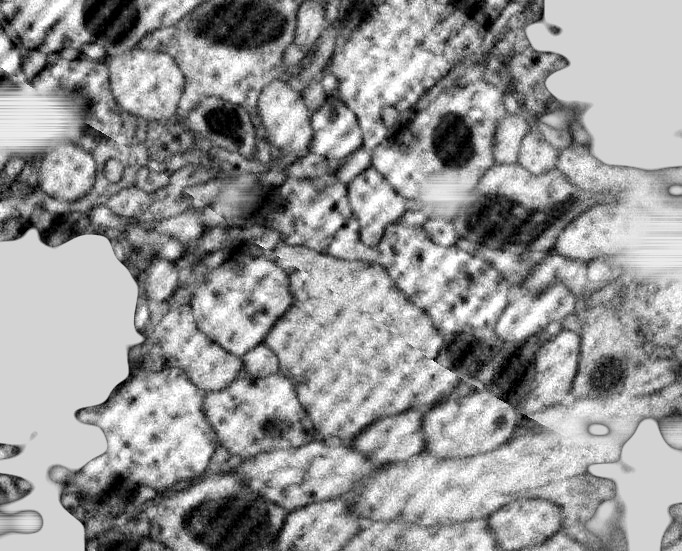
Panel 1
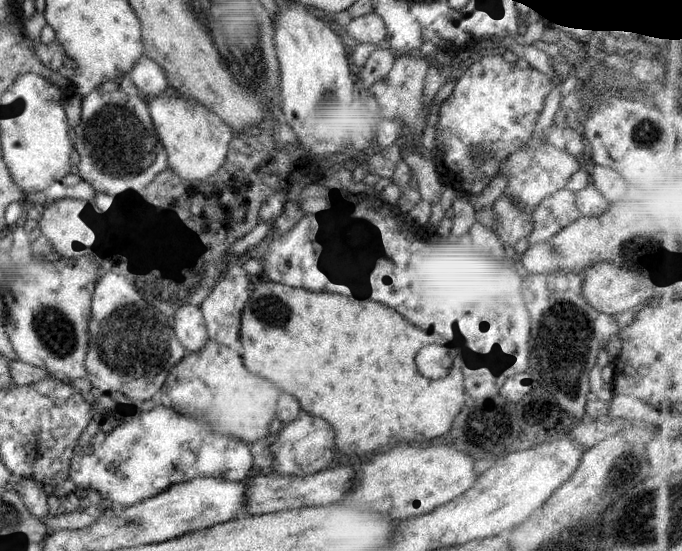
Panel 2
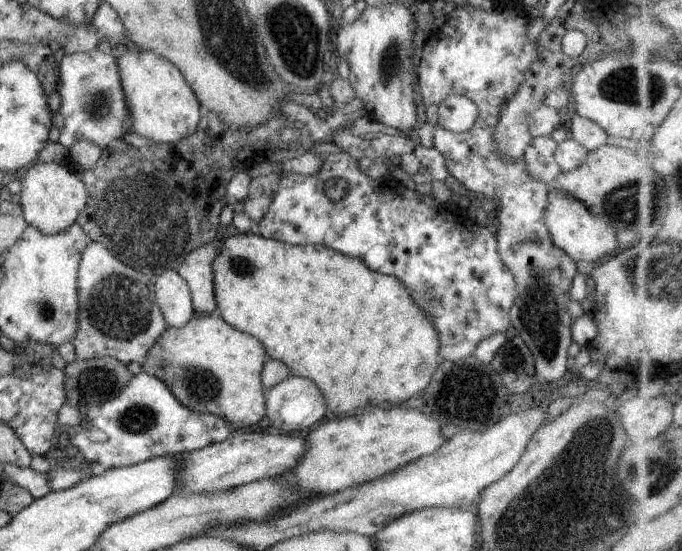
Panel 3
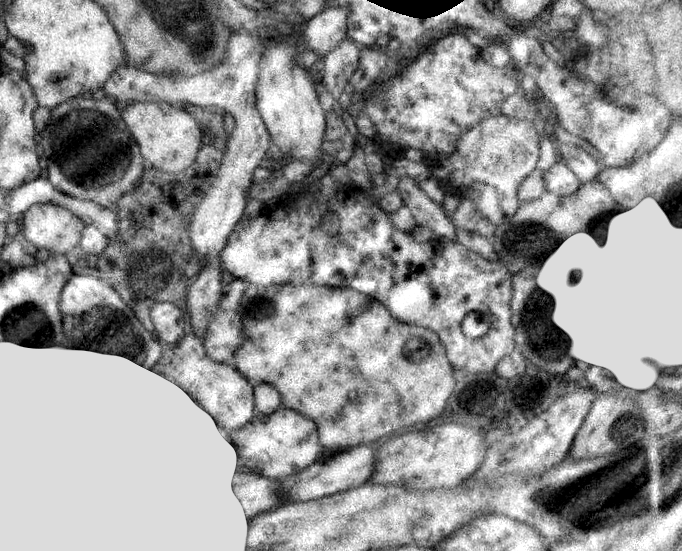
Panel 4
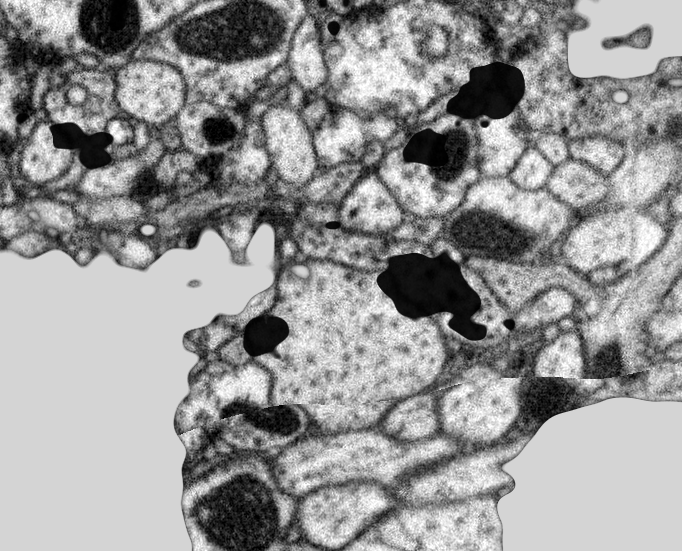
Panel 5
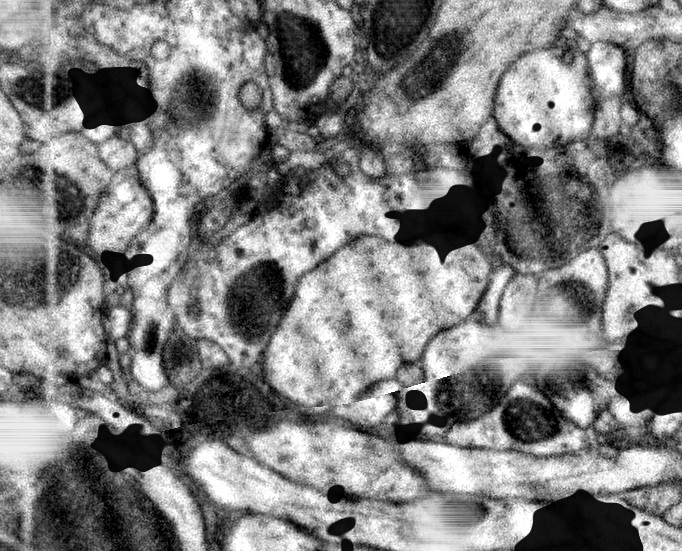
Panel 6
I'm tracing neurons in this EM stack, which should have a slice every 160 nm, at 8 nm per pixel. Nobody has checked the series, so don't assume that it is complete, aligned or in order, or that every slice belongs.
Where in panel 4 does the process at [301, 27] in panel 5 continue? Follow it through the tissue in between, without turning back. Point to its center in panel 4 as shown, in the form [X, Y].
[328, 28]

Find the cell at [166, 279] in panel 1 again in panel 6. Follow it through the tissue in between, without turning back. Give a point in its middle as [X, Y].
[518, 299]

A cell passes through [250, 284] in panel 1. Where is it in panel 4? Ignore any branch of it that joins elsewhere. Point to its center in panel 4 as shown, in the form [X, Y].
[224, 335]

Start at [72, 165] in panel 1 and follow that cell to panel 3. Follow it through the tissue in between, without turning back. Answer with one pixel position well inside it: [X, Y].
[51, 197]

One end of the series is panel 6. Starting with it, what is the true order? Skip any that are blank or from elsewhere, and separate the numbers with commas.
6, 3, 2, 4, 1, 5

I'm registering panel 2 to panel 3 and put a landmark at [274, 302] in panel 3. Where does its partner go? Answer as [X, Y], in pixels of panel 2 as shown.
[296, 342]

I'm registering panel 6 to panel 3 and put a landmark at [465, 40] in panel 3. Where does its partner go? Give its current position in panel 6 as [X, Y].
[227, 39]

